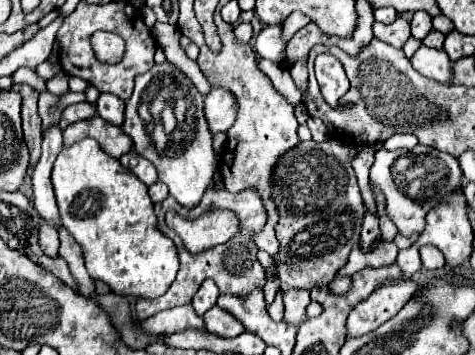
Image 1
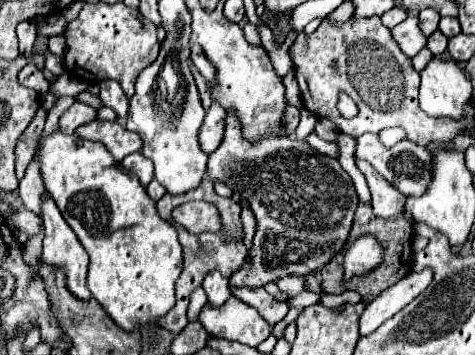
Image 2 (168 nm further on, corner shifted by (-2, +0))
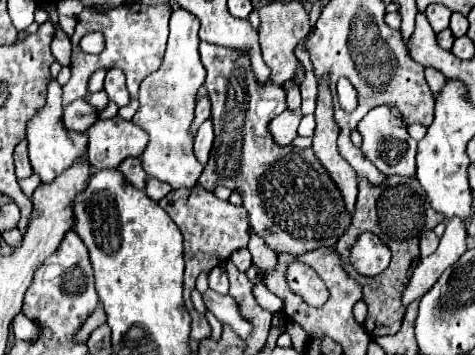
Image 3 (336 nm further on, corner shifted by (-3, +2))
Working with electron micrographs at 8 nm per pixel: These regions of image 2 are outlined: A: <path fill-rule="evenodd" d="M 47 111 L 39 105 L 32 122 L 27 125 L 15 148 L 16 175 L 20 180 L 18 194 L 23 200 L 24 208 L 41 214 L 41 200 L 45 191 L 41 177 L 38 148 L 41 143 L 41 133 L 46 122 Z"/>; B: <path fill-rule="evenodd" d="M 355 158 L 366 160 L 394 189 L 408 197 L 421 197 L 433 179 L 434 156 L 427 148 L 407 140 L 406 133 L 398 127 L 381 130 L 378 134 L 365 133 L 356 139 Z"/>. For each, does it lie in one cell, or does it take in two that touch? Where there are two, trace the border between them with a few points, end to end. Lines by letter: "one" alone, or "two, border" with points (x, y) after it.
A: two, border (37, 154), (26, 166), (20, 180)
B: two, border (378, 134), (379, 139), (386, 146), (390, 146), (399, 140), (406, 140)

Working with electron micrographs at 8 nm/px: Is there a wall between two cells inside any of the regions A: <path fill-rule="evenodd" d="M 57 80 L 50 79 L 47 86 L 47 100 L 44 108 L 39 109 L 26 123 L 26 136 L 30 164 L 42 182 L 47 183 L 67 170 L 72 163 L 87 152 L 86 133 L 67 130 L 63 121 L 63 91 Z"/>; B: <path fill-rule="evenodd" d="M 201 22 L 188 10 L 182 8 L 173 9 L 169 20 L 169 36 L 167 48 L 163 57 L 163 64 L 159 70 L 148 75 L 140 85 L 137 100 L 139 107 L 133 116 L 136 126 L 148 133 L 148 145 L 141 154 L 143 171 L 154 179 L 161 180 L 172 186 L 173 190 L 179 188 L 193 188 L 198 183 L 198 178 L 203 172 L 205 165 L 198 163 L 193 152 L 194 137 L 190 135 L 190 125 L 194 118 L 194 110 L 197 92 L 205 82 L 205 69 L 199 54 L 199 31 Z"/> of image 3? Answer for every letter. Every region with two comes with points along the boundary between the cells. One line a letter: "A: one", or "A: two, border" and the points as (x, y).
A: one
B: one

